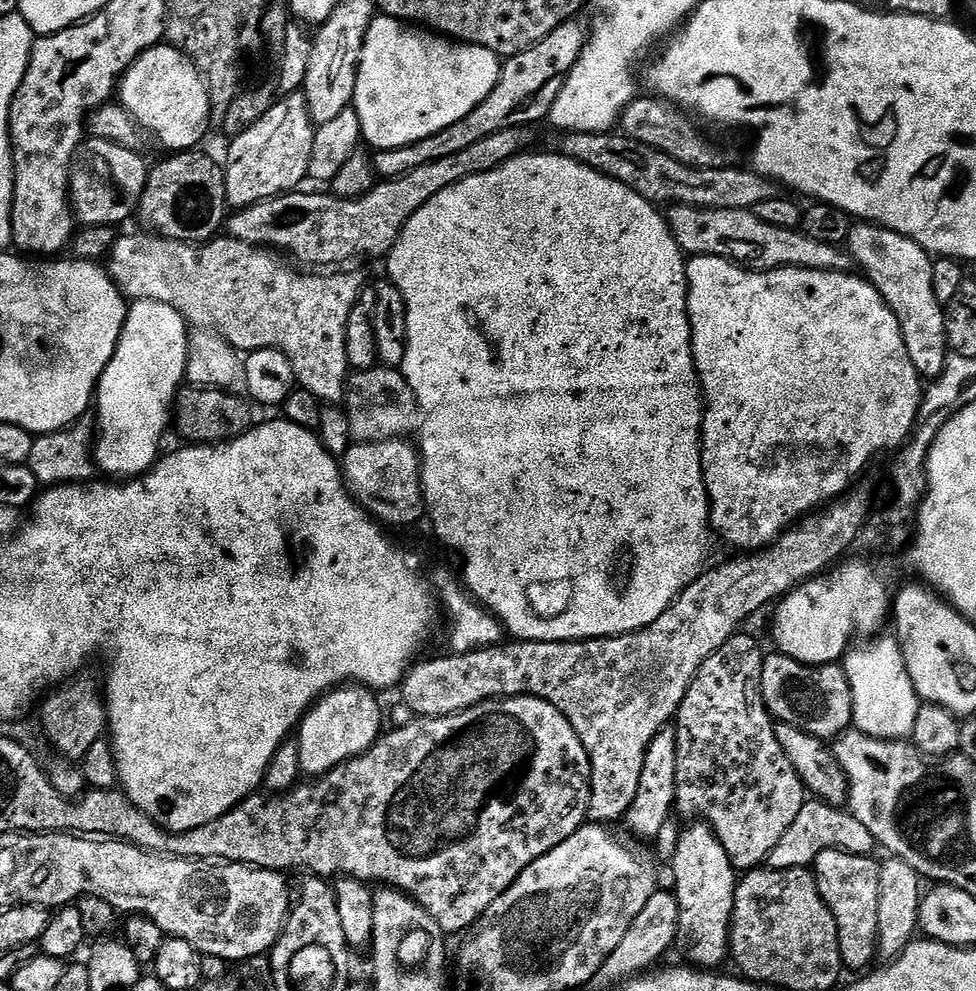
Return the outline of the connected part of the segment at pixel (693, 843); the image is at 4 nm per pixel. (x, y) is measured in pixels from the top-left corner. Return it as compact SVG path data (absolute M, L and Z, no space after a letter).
M703 822L689 823L681 831L678 846L674 850L670 867L672 867L672 880L676 901L678 902L678 930L676 931L675 947L684 951L684 956L689 965L701 970L716 970L723 960L729 959L728 931L732 925L734 914L734 894L738 883L738 870L730 862L722 842L714 834L712 827Z

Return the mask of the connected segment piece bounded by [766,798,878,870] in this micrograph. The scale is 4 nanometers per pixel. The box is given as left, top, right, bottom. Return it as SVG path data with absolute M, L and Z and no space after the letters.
M808 798L805 799L798 818L794 818L790 830L786 830L786 834L782 834L782 839L778 841L778 846L770 850L766 864L767 867L778 870L808 868L815 865L818 854L829 852L832 848L855 856L872 856L878 845L870 830L866 830L866 826L862 826L862 822L858 822L858 818L854 818L851 812L843 807L827 804L825 800Z

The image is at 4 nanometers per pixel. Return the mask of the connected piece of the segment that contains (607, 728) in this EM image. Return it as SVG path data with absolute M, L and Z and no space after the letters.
M857 483L855 487L845 492L835 502L821 507L819 510L811 513L807 518L799 521L795 526L789 528L787 532L780 535L779 540L775 544L763 550L753 551L751 554L737 555L740 556L737 560L728 560L725 564L718 565L717 568L709 567L707 570L701 572L700 577L693 584L688 585L673 600L672 605L662 614L662 618L658 618L650 627L643 628L641 632L627 632L621 636L607 636L606 638L598 638L597 640L563 640L562 642L521 640L519 642L511 642L512 644L504 642L496 644L493 648L478 648L474 652L457 652L455 654L447 654L448 656L436 656L433 660L422 661L423 659L421 659L419 662L413 663L412 667L408 669L408 673L404 675L403 680L400 681L398 685L398 693L400 692L399 699L411 710L413 717L423 718L425 720L442 718L450 714L458 714L462 710L470 710L474 706L478 706L487 700L499 700L509 696L537 696L539 700L550 702L568 719L570 726L574 726L578 738L584 743L584 749L586 750L588 761L592 767L592 793L590 794L590 802L588 803L588 820L601 826L612 826L615 820L617 822L623 821L624 815L628 813L630 806L634 802L634 794L638 794L638 778L642 778L642 761L646 759L646 750L650 746L650 742L654 742L654 734L658 734L673 723L677 710L682 706L682 698L686 698L686 690L690 690L690 682L698 674L702 662L706 662L706 658L710 658L710 654L714 654L720 649L730 637L737 635L743 629L740 627L759 608L766 607L768 603L771 605L773 602L779 601L781 598L787 596L792 589L797 588L799 584L804 584L807 580L813 580L821 574L827 573L833 565L843 561L849 555L847 552L851 548L854 548L854 545L859 541L860 531L863 530L865 522L868 521L868 517L874 511L871 486L868 484L859 484Z

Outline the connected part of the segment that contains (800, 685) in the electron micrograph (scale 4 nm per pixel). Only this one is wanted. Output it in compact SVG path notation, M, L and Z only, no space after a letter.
M779 654L765 655L760 694L773 721L801 728L819 740L835 741L853 727L852 691L839 663L809 666Z

